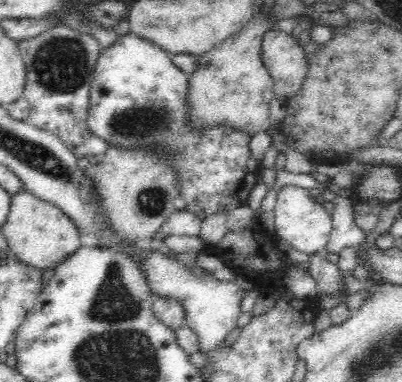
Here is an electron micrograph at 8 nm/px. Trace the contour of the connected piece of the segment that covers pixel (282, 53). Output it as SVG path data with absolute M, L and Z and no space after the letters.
M272 28L262 36L260 58L272 77L276 98L283 102L300 91L308 71L301 42L296 43L290 33Z

